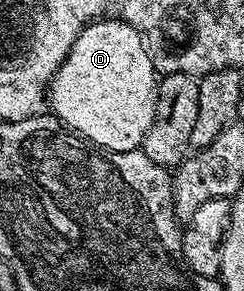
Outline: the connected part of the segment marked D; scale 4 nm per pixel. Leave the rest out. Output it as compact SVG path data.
M103 16L82 29L78 39L61 59L48 87L48 106L55 118L59 118L75 134L81 134L94 145L103 146L106 150L128 152L141 147L152 124L158 83L154 65L136 28L122 21L121 17Z

